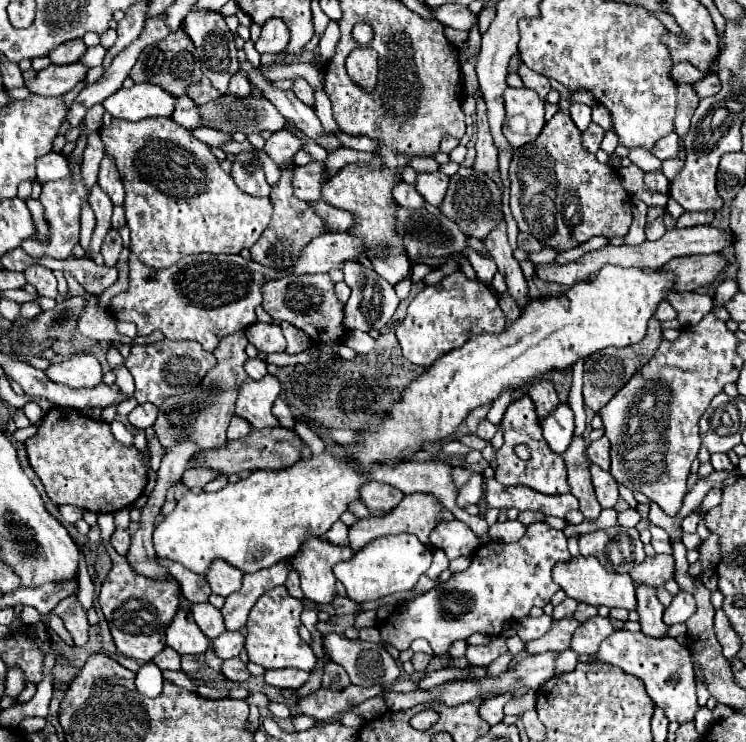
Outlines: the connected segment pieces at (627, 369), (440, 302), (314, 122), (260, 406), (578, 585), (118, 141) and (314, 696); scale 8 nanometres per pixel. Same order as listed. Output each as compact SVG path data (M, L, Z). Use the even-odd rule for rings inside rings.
M650 318L646 336L644 340L640 340L640 344L632 344L626 348L610 348L600 354L594 354L594 358L586 358L584 362L584 402L586 406L592 408L594 412L602 410L602 406L606 406L610 398L632 378L632 374L652 358L654 350L660 346L660 338L662 338L660 322L656 318Z
M454 272L448 278L426 286L408 306L406 318L398 324L396 336L402 354L416 366L430 368L436 358L442 358L456 346L464 346L476 334L502 334L506 316L498 306L496 296L478 280L470 280L464 272Z
M238 50L238 58L240 58L240 66L250 76L250 82L262 90L264 98L268 98L288 122L292 122L296 128L300 128L306 136L316 140L326 150L334 150L334 148L340 146L340 142L334 138L334 134L328 134L328 136L324 134L322 124L320 124L318 116L314 114L314 110L310 106L306 106L304 102L300 102L296 98L296 94L292 94L292 90L278 90L278 88L274 88L272 82L264 80L264 76L260 74L258 68L252 68L248 64L246 54L242 50Z
M272 374L260 380L246 378L236 400L236 414L246 418L256 430L276 426L278 420L272 414L272 402L280 396L280 390L280 380Z
M576 556L570 558L568 562L558 562L552 570L552 576L556 580L556 584L560 584L560 588L566 592L566 596L578 600L578 602L586 602L592 606L608 606L608 608L626 608L626 610L634 610L636 608L636 592L634 592L634 584L632 578L628 574L616 574L616 572L608 572L596 556Z
M112 118L108 126L100 130L104 142L104 154L108 154L124 182L126 198L126 222L130 228L130 250L148 266L164 268L176 264L184 254L214 252L214 254L240 254L240 250L256 244L260 234L270 222L272 204L268 198L256 198L242 192L230 174L226 174L210 152L210 146L192 136L172 118L148 118L140 122L124 122Z
M348 686L348 690L342 690L342 692L330 692L330 690L320 688L300 700L296 700L294 708L304 716L312 716L316 720L326 720L326 718L332 718L340 710L356 706L372 696L378 696L380 692L382 692L380 686L372 686L372 688Z

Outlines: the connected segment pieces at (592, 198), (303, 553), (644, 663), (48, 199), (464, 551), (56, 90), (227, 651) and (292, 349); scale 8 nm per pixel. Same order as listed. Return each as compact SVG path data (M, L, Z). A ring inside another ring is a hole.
M558 110L554 118L546 122L540 138L518 148L510 162L510 210L520 232L528 232L546 242L546 246L556 246L560 250L574 248L592 236L626 236L632 224L632 202L628 192L622 188L618 172L608 164L600 164L594 154L588 154L582 148L580 136L582 132L572 122L570 112Z
M310 536L292 558L292 568L300 574L304 596L320 604L330 604L336 596L336 576L332 566L350 560L352 556L354 554L348 546L334 546L320 536Z
M616 630L602 642L598 650L598 660L610 662L638 676L644 682L648 696L654 700L654 704L660 710L664 710L670 722L684 724L694 718L698 710L698 700L696 700L696 678L692 670L690 650L678 644L676 638L650 638L642 632Z
M72 168L74 176L66 178L66 180L56 180L56 182L46 182L42 186L42 194L40 194L40 202L44 206L44 220L48 222L48 230L50 230L50 238L48 242L40 242L38 238L28 238L22 242L22 250L30 256L30 258L42 258L42 256L50 256L50 258L68 258L72 254L74 244L78 242L78 230L80 230L80 206L82 200L88 196L82 176L78 172L78 168Z
M460 520L442 522L430 532L430 542L444 550L448 560L460 558L460 556L472 556L476 552L478 536Z
M82 62L68 64L68 66L48 66L38 72L36 80L32 84L26 84L32 92L38 96L62 96L70 92L78 82L82 82L88 74L88 66Z
M234 630L234 632L224 632L214 640L214 650L216 654L226 660L226 658L234 658L240 654L240 650L244 648L244 640L246 636L242 634L242 630Z
M282 322L280 324L282 328L282 334L286 338L286 354L298 354L298 352L304 352L304 348L310 346L310 338L302 334L302 330L296 330L296 326L292 326L290 322Z

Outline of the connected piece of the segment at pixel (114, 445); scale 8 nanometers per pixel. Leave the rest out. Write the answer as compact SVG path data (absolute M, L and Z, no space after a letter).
M54 406L52 410L48 410L42 416L42 420L36 424L36 428L38 428L38 432L32 438L28 438L24 442L24 446L26 446L32 470L42 480L48 498L56 506L76 504L78 508L84 508L84 510L90 510L96 514L116 512L116 510L128 508L132 502L136 502L144 494L144 488L148 484L148 466L146 464L150 462L150 450L140 454L140 450L136 446L124 446L122 442L118 442L112 436L108 422L94 420L90 416L84 416L78 410Z

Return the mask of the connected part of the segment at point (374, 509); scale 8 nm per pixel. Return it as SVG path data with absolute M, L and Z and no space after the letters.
M366 482L360 488L360 500L366 504L370 514L376 514L376 516L382 516L388 510L392 510L402 498L404 494L400 490L382 482Z

